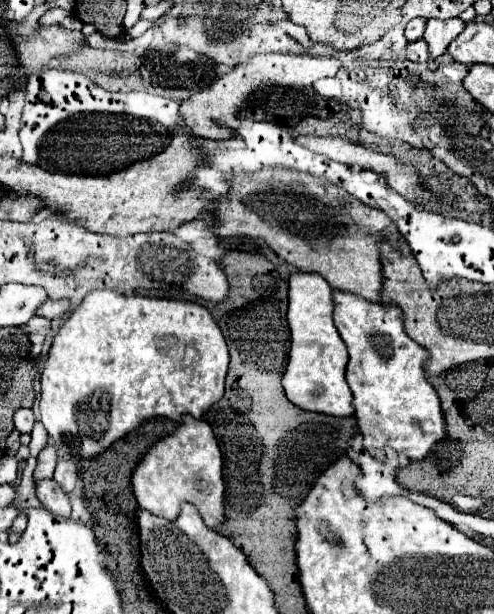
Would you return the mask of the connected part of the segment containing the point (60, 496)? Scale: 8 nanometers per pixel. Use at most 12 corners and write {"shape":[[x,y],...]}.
{"shape":[[53,480],[37,486],[45,510],[63,518],[71,516],[69,498]]}

